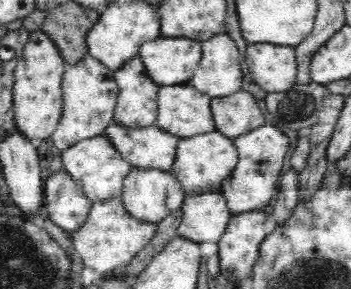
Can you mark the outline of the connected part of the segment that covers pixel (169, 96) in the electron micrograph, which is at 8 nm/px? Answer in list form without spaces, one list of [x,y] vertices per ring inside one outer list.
[[[189,83],[162,85],[157,92],[156,125],[181,139],[216,131],[211,100]]]

